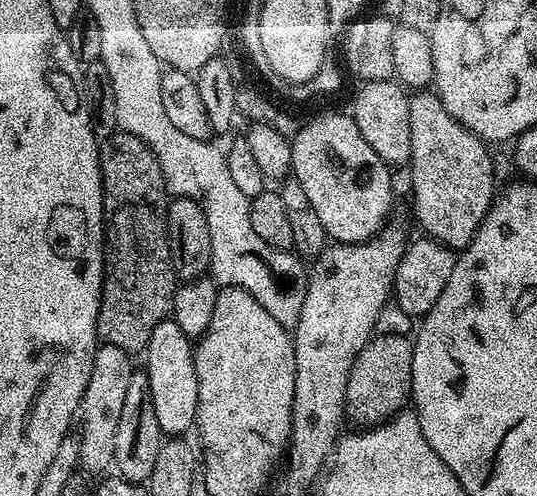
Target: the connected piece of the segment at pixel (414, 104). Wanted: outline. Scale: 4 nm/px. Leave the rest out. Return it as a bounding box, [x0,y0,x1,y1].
[408,89,497,252]

